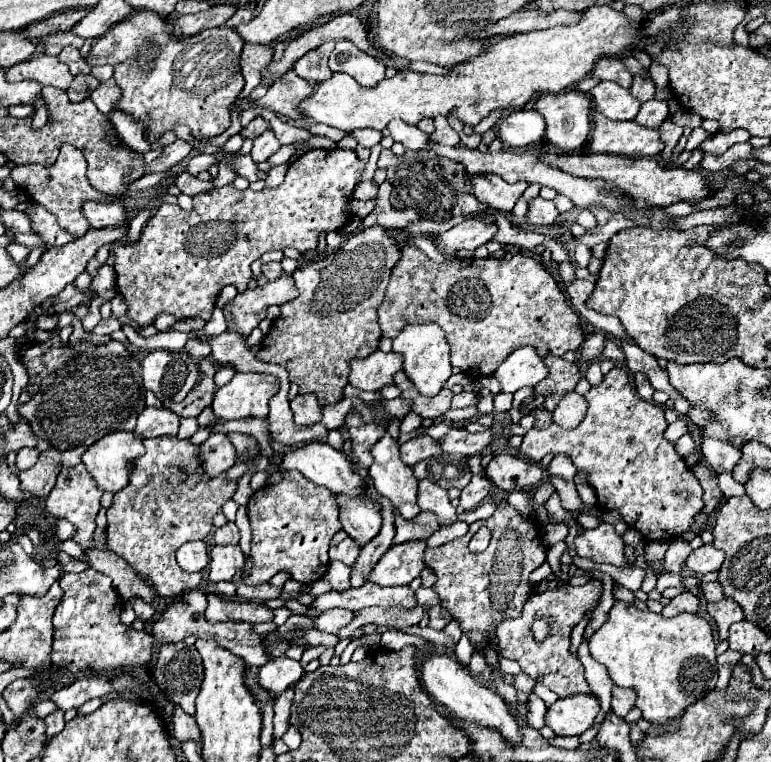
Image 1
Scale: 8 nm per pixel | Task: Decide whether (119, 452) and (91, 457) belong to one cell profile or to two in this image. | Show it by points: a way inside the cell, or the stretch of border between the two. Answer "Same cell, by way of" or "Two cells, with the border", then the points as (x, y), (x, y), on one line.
Same cell, by way of (104, 454)

